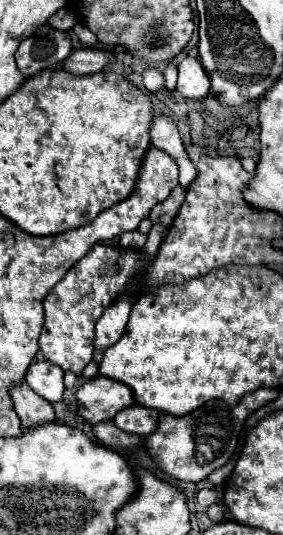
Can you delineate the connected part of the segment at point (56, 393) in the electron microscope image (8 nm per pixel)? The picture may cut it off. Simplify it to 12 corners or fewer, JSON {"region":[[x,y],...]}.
{"region":[[47,360],[27,368],[25,382],[51,404],[63,398],[63,370]]}

